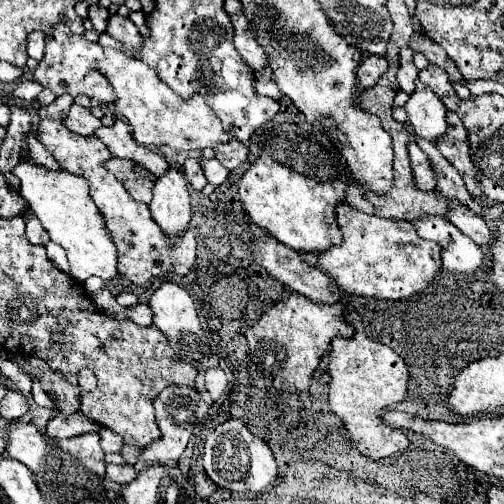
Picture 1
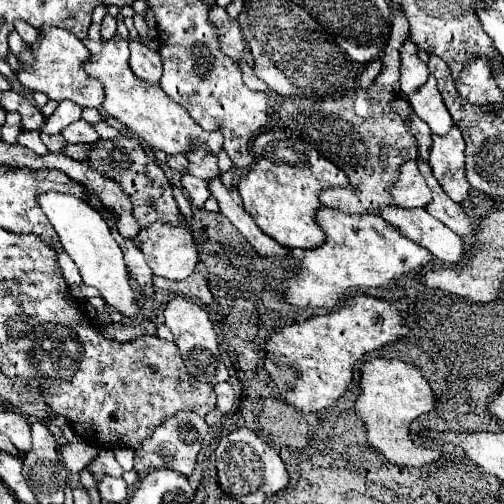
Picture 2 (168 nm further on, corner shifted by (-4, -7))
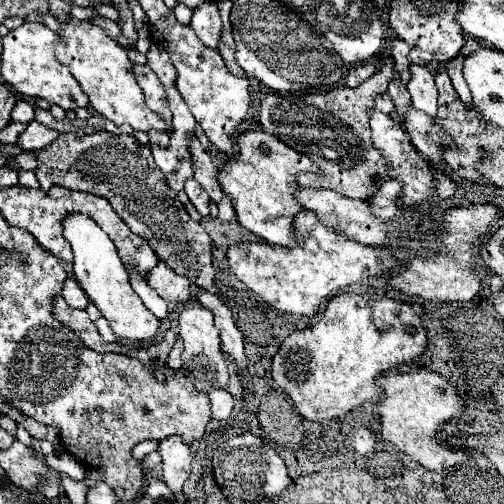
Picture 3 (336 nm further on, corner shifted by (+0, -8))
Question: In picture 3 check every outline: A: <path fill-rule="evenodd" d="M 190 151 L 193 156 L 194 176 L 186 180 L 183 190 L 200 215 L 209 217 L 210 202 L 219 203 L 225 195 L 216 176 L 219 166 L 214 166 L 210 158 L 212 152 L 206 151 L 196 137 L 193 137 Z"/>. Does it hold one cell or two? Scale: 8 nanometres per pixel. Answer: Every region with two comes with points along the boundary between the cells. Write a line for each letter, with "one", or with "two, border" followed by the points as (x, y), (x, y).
A: two, border (194, 177), (195, 181), (211, 200)

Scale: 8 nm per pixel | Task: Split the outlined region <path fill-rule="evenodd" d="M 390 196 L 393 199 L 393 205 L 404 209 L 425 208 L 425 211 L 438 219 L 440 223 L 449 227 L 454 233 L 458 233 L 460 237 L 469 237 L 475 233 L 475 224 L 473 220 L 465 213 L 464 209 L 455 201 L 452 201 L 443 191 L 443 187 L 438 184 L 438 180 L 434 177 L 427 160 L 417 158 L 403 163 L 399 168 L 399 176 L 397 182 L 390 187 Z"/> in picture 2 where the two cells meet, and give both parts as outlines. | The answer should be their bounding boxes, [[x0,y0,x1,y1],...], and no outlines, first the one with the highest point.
[[417,158,475,237],[390,160,432,209]]

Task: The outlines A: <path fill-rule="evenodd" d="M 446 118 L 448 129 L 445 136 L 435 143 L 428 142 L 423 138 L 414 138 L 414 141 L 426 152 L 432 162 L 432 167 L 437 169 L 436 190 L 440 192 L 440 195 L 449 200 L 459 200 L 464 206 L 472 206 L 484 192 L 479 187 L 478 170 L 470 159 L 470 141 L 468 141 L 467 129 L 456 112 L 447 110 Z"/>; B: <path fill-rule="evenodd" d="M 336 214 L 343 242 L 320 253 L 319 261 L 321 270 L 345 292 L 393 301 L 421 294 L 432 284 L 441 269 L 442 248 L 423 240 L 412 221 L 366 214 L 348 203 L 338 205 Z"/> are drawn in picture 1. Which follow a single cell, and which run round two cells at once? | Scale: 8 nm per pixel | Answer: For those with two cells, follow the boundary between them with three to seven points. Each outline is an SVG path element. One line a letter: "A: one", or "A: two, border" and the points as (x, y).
A: two, border (435, 143), (439, 153), (455, 169), (462, 178), (467, 191), (476, 199)
B: one

